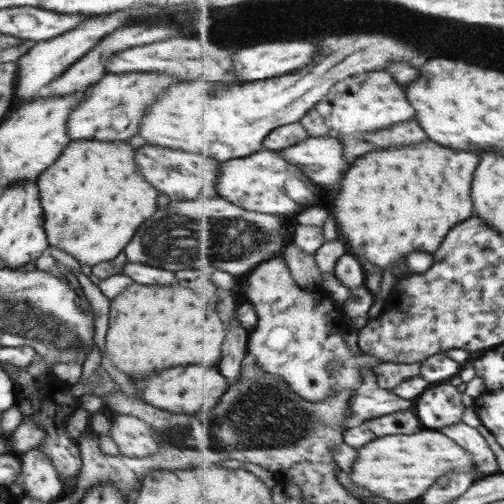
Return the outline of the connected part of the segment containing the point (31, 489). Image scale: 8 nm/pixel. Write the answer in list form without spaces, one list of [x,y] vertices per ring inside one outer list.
[[[32,449],[21,455],[21,462],[22,471],[13,483],[25,487],[25,497],[40,502],[56,501],[63,490],[63,482],[50,458],[37,449]]]

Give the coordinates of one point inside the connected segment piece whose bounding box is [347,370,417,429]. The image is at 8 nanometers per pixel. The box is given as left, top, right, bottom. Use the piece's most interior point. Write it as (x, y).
(372, 401)

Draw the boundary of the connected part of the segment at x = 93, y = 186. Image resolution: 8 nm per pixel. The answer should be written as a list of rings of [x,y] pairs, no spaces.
[[[74,140],[68,143],[62,154],[36,181],[39,200],[44,210],[44,230],[48,245],[64,250],[79,264],[94,266],[106,260],[114,261],[132,240],[138,226],[156,212],[158,192],[142,178],[134,164],[136,148],[126,141]]]

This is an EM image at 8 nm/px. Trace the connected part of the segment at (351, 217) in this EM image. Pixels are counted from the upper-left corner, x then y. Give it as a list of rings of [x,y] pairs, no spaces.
[[[428,140],[416,146],[376,150],[360,158],[353,166],[344,180],[344,192],[334,202],[333,216],[343,238],[352,245],[354,252],[358,256],[365,256],[382,270],[404,266],[404,258],[408,258],[412,252],[439,251],[452,228],[466,222],[474,212],[472,184],[480,166],[478,154],[460,152]]]

